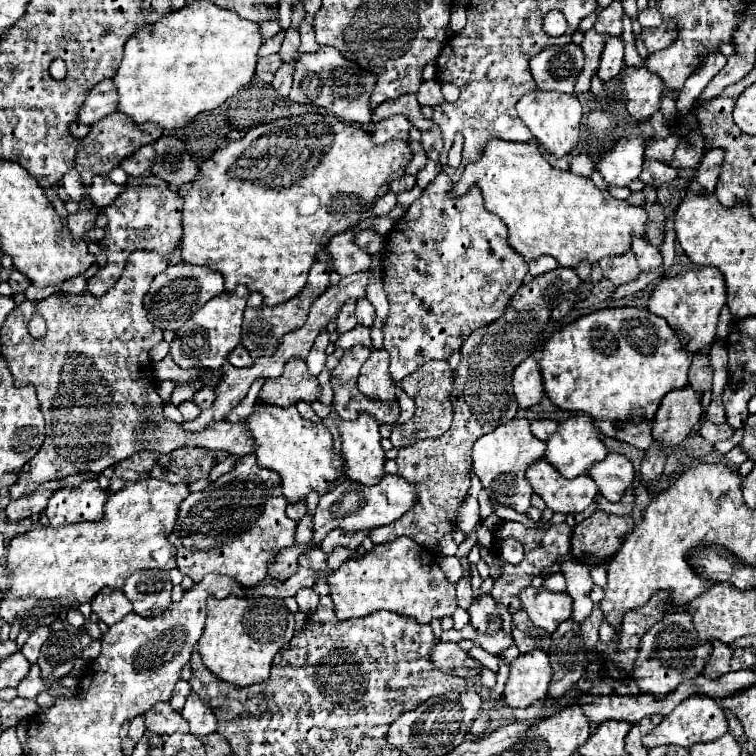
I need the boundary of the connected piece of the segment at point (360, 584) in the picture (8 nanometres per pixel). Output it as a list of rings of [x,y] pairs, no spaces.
[[[410,537],[374,545],[368,553],[354,553],[330,573],[328,583],[336,615],[342,621],[386,609],[398,615],[414,617],[418,623],[430,623],[434,617],[442,619],[452,615],[458,607],[454,585],[446,581],[438,565],[438,557],[430,549],[416,545]]]

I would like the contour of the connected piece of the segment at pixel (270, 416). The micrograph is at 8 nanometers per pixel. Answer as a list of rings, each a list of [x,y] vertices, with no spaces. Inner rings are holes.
[[[258,401],[248,419],[242,421],[242,425],[254,439],[254,455],[258,459],[258,465],[272,469],[282,477],[282,495],[290,503],[306,499],[312,489],[324,495],[328,483],[336,481],[344,469],[342,457],[334,455],[332,451],[330,431],[322,423],[304,419],[294,405],[282,409]]]

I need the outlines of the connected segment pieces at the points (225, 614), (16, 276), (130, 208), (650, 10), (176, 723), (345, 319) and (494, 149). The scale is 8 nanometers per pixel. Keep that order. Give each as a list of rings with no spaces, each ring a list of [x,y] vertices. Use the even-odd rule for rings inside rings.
[[[208,597],[208,617],[204,633],[198,641],[198,653],[206,669],[222,681],[238,687],[262,683],[270,677],[274,655],[292,639],[294,615],[286,609],[282,599],[242,599]]]
[[[16,269],[12,271],[12,275],[10,275],[8,283],[10,283],[10,287],[12,287],[12,293],[18,293],[20,289],[28,289],[28,287],[32,285],[32,283],[28,283],[28,277],[20,275]]]
[[[168,185],[126,187],[126,191],[120,193],[120,197],[112,203],[112,207],[104,209],[108,225],[98,245],[104,249],[108,263],[100,267],[98,273],[86,281],[86,289],[98,297],[104,295],[108,289],[112,289],[114,283],[120,279],[130,253],[136,249],[146,249],[158,255],[172,257],[174,251],[180,247],[182,237],[182,205],[184,199],[180,197],[180,193]]]
[[[646,7],[644,11],[638,13],[638,23],[642,27],[660,27],[662,25],[662,17],[660,11],[656,7]]]
[[[168,703],[154,705],[148,713],[144,713],[146,729],[156,735],[170,735],[170,733],[186,733],[188,723],[180,713],[176,713]]]
[[[348,301],[348,303],[340,309],[340,313],[338,313],[338,317],[336,317],[336,331],[338,331],[338,333],[346,333],[346,331],[354,329],[354,325],[356,325],[354,303]]]
[[[490,139],[486,143],[484,155],[472,165],[466,165],[452,193],[464,195],[472,185],[478,185],[482,189],[486,209],[506,223],[508,243],[526,261],[534,261],[542,255],[552,255],[562,267],[576,267],[580,261],[598,263],[602,257],[616,257],[628,253],[630,239],[646,235],[648,215],[644,207],[634,207],[628,201],[614,199],[608,189],[598,189],[590,177],[574,175],[572,171],[552,167],[542,157],[536,143],[512,143],[502,139]]]

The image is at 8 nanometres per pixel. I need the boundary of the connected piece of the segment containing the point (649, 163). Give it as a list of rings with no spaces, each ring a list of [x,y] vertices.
[[[646,159],[644,161],[644,169],[640,173],[640,181],[644,185],[652,185],[652,187],[660,187],[662,183],[668,183],[672,179],[678,177],[678,171],[662,161],[652,161],[652,159]]]

